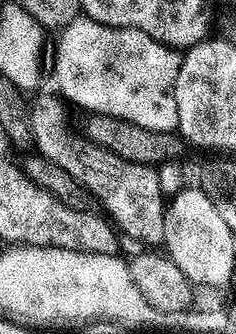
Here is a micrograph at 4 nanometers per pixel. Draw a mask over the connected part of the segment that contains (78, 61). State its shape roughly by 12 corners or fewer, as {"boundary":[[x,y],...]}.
{"boundary":[[85,17],[57,36],[57,94],[144,129],[178,126],[182,55]]}

